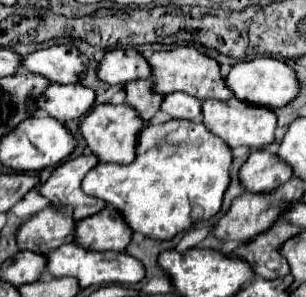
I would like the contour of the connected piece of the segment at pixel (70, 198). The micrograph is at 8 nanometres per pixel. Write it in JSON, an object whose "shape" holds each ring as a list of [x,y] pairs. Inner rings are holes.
{"shape":[[[81,155],[77,159],[65,161],[53,171],[51,179],[41,185],[41,195],[45,195],[51,205],[73,205],[77,221],[99,213],[107,203],[99,197],[91,197],[81,191],[83,177],[97,163],[99,159],[95,155]]]}

